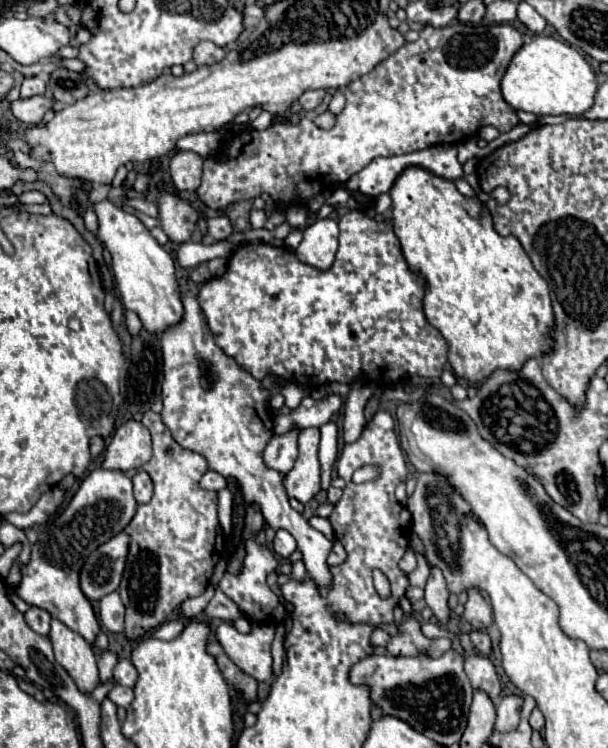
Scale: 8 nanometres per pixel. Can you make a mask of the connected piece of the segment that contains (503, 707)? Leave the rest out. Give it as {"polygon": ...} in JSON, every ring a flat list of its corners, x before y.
{"polygon":[[504,696,500,700,500,704,496,706,496,730,502,730,502,732,508,732,508,730,514,730,520,722,520,710,522,710,522,704,524,704,524,698,522,696]]}

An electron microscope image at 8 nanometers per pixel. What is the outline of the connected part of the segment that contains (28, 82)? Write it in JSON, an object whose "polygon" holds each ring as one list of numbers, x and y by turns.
{"polygon":[[38,76,24,78,24,82,20,86,20,98,32,98,36,94,44,94,44,90,46,90,46,84]]}

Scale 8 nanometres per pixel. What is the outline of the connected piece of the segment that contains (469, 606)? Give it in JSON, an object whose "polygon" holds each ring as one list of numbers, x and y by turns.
{"polygon":[[470,588,468,590,468,602,466,602,466,610,464,610,464,618,470,622,472,628,476,630,486,630,492,626,492,606,480,596,478,590]]}

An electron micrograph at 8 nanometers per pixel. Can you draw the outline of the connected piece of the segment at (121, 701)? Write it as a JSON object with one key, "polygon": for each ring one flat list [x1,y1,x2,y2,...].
{"polygon":[[114,686,112,690,110,690,110,694,108,694,108,698,116,704,116,706,122,706,122,708,126,708,126,706,130,706,130,702,134,700,134,692,132,692,132,688,126,688,126,686]]}

